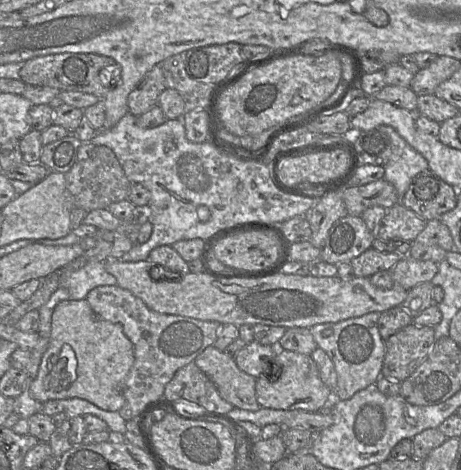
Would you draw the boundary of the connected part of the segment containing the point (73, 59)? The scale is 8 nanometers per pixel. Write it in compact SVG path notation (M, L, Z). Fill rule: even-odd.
M60 53L39 56L25 61L19 72L20 80L26 85L48 86L60 91L77 91L104 98L109 88L103 86L99 79L102 68L117 64L111 57L92 53Z

